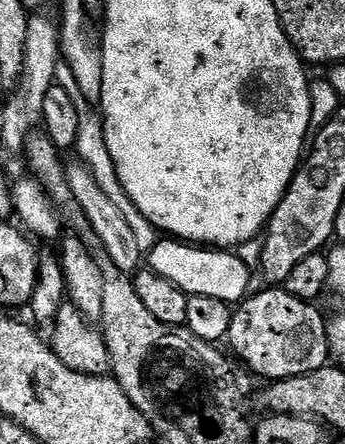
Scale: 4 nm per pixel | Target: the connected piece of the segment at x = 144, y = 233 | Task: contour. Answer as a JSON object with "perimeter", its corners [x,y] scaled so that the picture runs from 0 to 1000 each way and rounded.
{"perimeter":[[[174,140],[165,149],[159,158],[159,187],[197,205],[200,221],[209,223],[212,239],[220,241],[223,268],[232,273],[232,282],[226,284],[223,320],[214,336],[220,347],[229,347],[226,358],[232,367],[249,372],[293,428],[313,439],[313,448],[325,450],[325,457],[336,459],[339,473],[351,475],[365,505],[386,518],[388,538],[400,547],[409,568],[414,572],[435,572],[443,554],[461,550],[467,525],[458,514],[443,509],[443,500],[432,500],[432,491],[420,491],[420,482],[409,482],[409,473],[397,473],[397,464],[362,437],[348,403],[339,401],[336,374],[328,372],[328,356],[322,345],[316,345],[313,324],[304,320],[296,259],[272,236],[255,230],[252,221],[241,218],[238,205],[214,180],[214,169],[194,144]]]}

